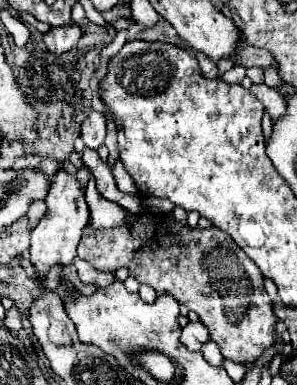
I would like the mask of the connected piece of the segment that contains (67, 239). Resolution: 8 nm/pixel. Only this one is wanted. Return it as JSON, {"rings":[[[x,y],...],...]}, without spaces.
{"rings":[[[65,163],[55,175],[53,175],[53,187],[49,187],[49,195],[45,197],[47,203],[47,213],[39,221],[39,225],[31,233],[31,263],[37,269],[39,279],[47,273],[51,265],[69,265],[73,257],[77,255],[77,243],[81,239],[81,229],[85,227],[89,219],[89,207],[85,203],[85,189],[81,187],[81,181],[77,179],[75,169]]]}

